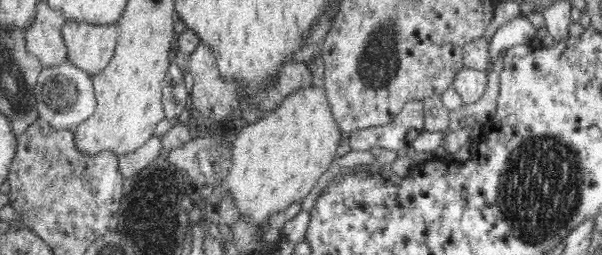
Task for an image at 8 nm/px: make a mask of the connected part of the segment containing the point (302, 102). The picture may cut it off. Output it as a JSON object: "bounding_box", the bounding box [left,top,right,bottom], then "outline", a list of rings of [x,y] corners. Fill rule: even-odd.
{"bounding_box":[222,82,342,225],"outline":[[[315,82],[289,93],[275,110],[267,111],[265,117],[237,129],[237,136],[234,138],[229,173],[222,182],[230,189],[239,213],[249,214],[251,222],[263,225],[272,215],[284,211],[293,203],[302,202],[309,195],[334,161],[335,151],[341,143],[342,130],[333,116],[322,82]]]}

